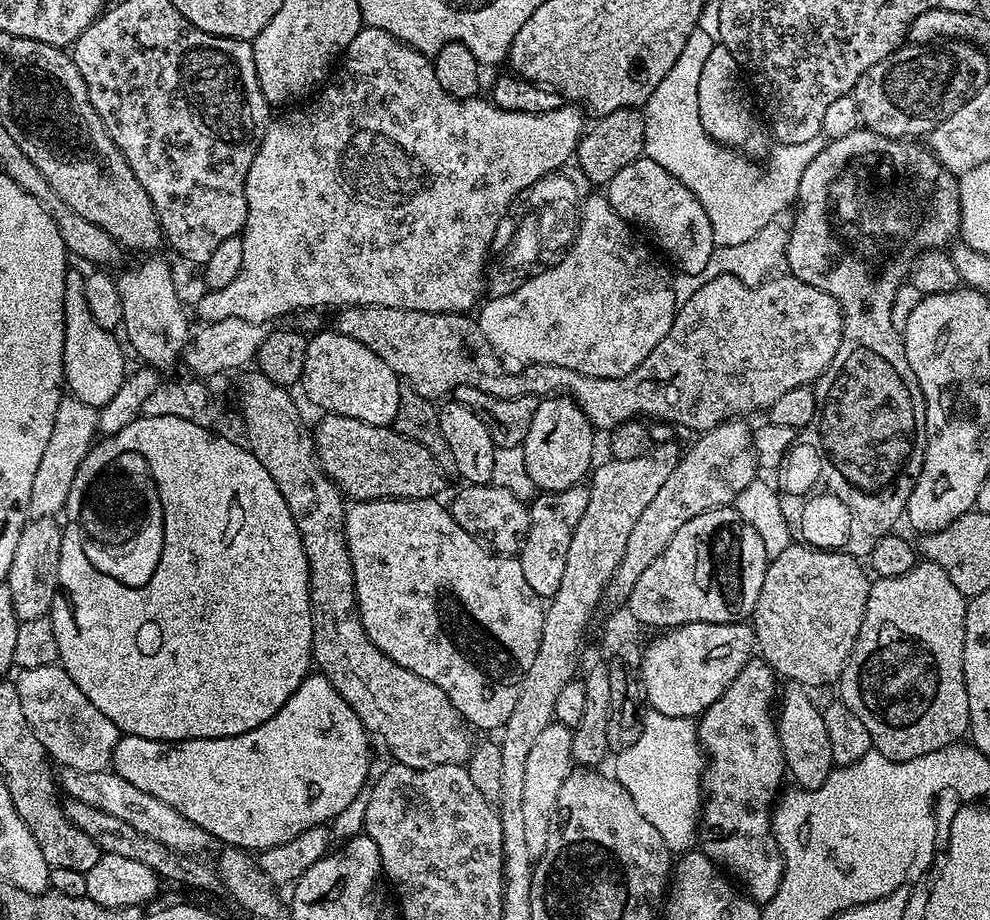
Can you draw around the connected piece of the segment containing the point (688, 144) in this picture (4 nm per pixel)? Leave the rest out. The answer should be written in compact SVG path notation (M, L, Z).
M703 30L692 32L666 78L658 82L642 112L644 156L670 170L702 202L716 246L737 246L754 238L774 214L797 203L802 173L824 149L825 141L817 138L801 144L777 143L768 160L768 172L763 172L747 160L747 155L712 140L702 126L702 118L698 118L698 74L702 74L702 62L713 47L713 37L711 40Z

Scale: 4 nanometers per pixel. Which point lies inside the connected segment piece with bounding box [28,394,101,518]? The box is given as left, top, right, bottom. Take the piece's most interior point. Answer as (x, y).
(76, 425)

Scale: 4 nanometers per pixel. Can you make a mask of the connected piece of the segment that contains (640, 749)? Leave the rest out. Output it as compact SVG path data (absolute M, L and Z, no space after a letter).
M648 710L643 713L642 727L638 734L638 742L623 749L616 760L614 778L630 794L630 798L640 796L638 814L646 818L662 834L662 842L666 842L669 852L683 854L693 847L692 839L698 836L698 820L692 817L692 808L699 809L702 804L702 773L706 767L706 757L698 739L698 728L691 719L674 718L666 714Z

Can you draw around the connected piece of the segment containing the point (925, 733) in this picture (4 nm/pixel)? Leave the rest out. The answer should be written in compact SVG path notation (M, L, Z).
M917 562L898 578L882 576L871 581L860 633L838 681L838 699L866 726L873 749L886 758L918 758L965 739L970 718L964 685L967 609L968 600L937 564Z

